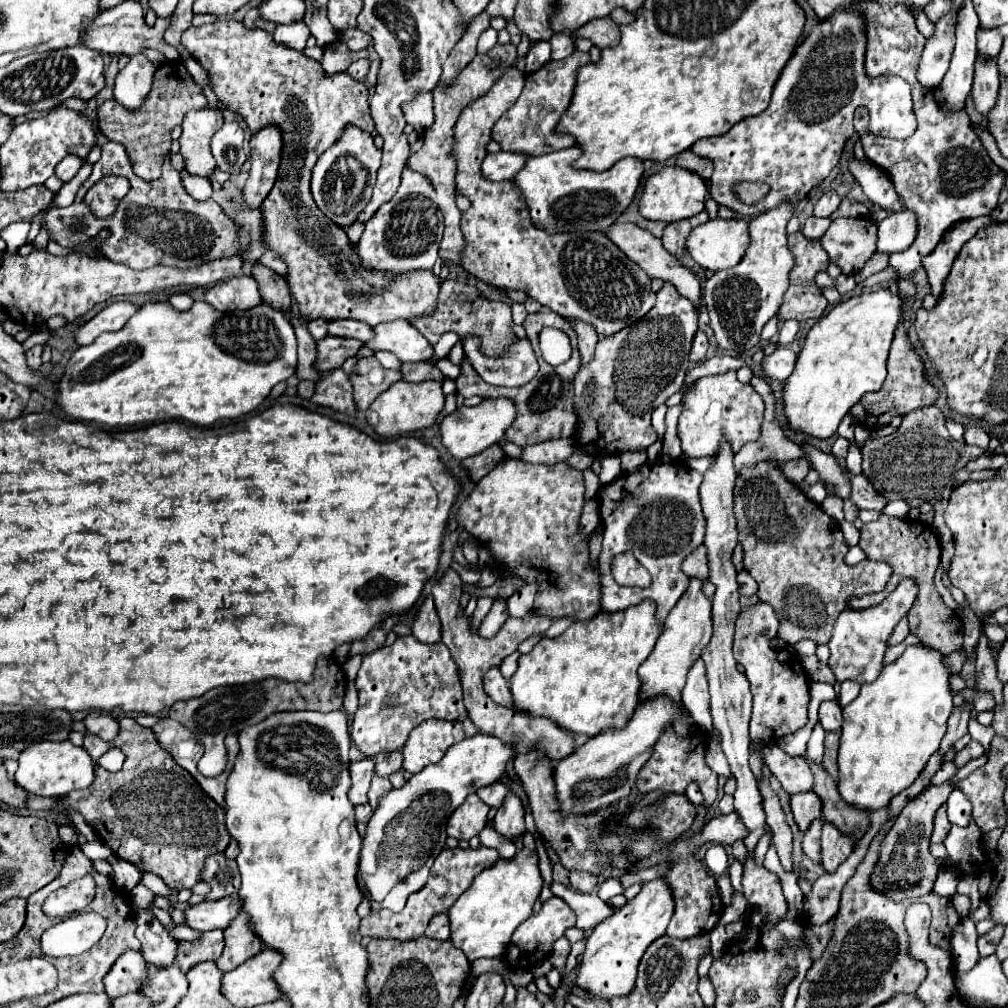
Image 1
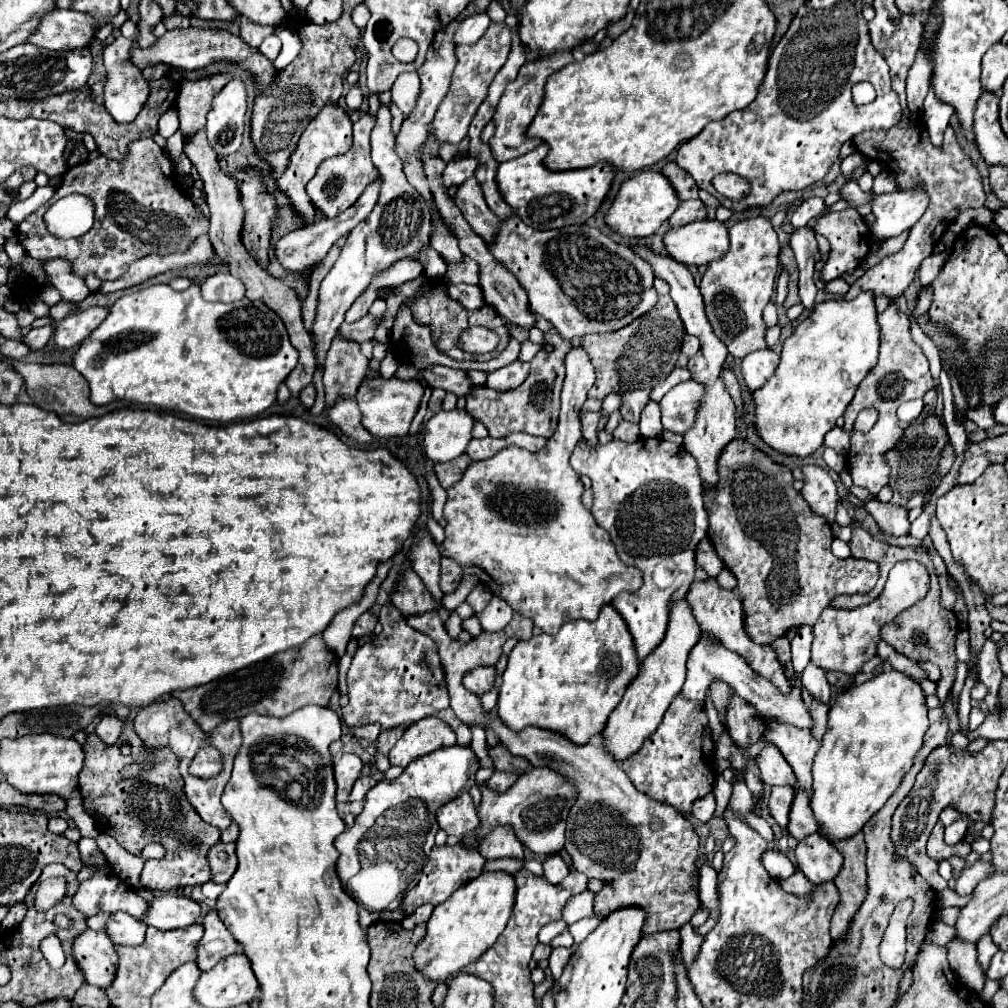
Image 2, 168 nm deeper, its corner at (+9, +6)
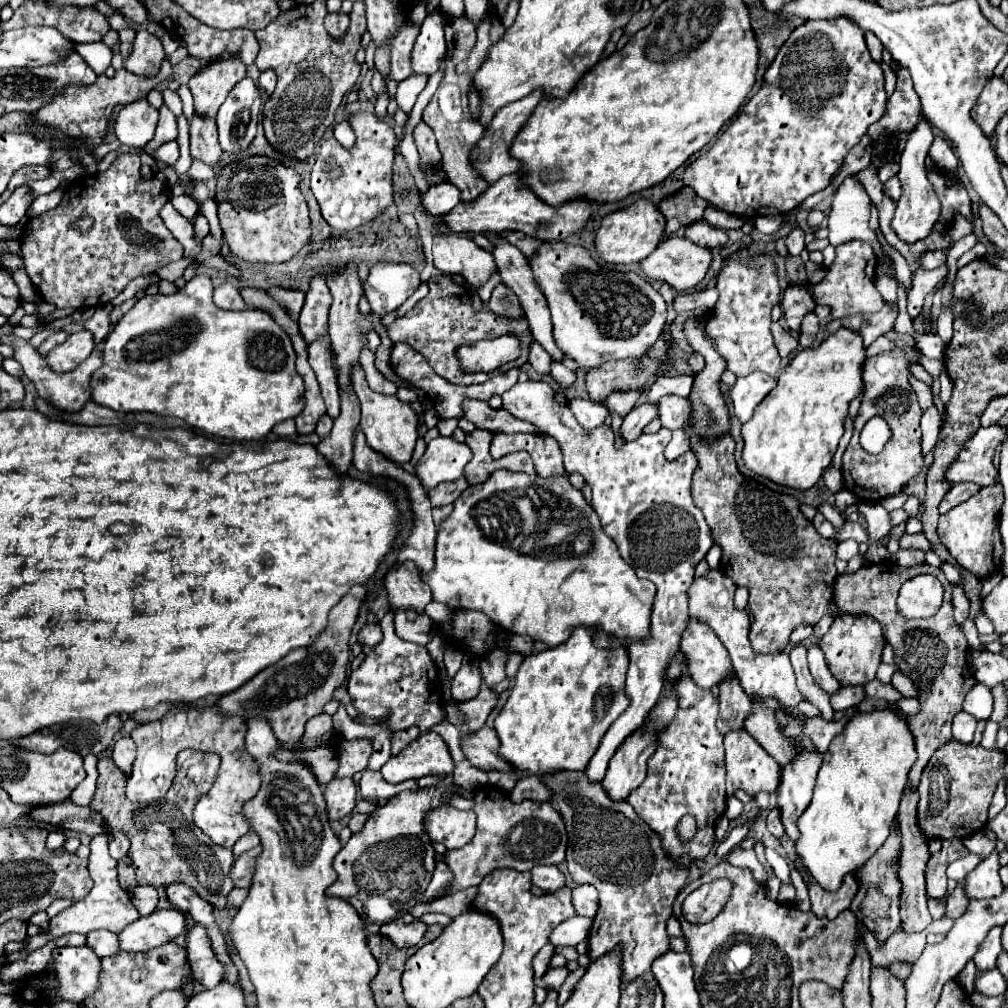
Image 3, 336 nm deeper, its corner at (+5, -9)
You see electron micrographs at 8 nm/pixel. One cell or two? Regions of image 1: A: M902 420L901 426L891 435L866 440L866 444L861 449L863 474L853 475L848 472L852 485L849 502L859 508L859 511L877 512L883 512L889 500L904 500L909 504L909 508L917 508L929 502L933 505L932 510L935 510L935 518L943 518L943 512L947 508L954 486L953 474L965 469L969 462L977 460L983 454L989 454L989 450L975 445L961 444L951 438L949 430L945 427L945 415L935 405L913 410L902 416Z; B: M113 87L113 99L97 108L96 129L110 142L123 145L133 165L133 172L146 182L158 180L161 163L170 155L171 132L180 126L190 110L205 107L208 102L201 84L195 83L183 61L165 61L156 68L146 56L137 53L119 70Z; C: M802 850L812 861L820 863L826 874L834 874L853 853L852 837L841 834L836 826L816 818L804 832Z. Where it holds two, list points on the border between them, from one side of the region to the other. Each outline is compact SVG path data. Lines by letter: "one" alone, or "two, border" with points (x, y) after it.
A: two, border (862, 475), (867, 478), (872, 487), (887, 501)
B: two, border (156, 68), (150, 90), (140, 108), (130, 111), (113, 99)
C: two, border (823, 822), (819, 842), (820, 862)

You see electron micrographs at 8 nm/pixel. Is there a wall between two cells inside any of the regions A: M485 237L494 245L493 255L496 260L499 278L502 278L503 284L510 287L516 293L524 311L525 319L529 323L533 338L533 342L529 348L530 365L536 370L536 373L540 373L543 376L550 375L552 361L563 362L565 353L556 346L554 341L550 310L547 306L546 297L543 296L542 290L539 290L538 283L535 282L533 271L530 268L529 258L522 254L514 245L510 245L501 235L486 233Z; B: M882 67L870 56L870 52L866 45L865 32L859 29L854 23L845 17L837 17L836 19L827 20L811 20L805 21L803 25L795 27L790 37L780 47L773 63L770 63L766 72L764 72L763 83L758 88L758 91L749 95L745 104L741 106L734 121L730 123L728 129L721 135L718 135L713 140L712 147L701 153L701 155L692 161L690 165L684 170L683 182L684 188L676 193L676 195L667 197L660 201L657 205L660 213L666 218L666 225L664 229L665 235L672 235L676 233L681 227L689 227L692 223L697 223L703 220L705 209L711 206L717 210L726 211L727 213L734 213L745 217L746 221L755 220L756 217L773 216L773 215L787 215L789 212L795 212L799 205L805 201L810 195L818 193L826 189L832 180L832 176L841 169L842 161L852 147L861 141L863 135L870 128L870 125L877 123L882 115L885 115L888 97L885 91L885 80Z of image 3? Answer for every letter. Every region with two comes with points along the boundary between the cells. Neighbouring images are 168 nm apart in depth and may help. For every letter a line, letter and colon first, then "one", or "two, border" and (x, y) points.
A: two, border (533, 341), (535, 340), (553, 359)
B: two, border (685, 186), (689, 186), (711, 205)

